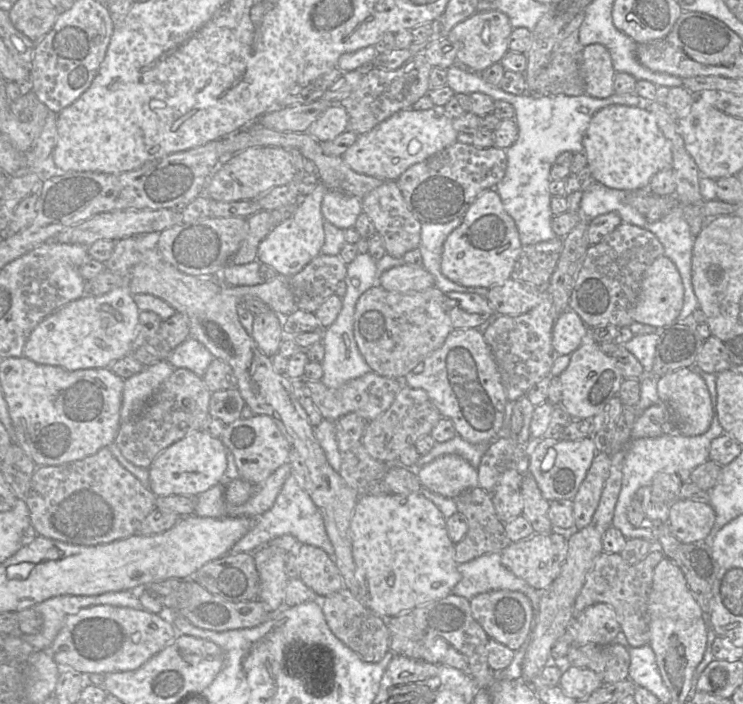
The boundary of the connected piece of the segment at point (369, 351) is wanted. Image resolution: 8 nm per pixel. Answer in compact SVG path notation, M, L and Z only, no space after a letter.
M380 279L378 285L368 289L365 293L363 293L360 296L356 303L354 313L354 325L353 325L354 338L361 355L363 356L368 366L371 368L372 372L380 376L403 381L404 377L409 372L414 370L429 354L439 349L443 345L447 336L454 330L450 317L447 311L444 309L444 296L446 296L445 293L443 293L436 287L430 287L426 290L419 292L407 292L407 293L390 292L381 287Z

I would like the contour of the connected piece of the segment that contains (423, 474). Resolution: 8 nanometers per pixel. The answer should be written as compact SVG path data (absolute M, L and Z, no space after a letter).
M454 454L434 459L416 470L416 475L424 488L451 499L479 487L477 469Z

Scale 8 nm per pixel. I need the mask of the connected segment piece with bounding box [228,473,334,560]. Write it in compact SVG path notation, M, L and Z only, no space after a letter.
M293 473L284 482L271 509L253 518L251 529L234 544L228 554L255 552L267 546L271 540L283 535L291 535L301 544L318 547L334 560L334 549L327 536L322 515Z

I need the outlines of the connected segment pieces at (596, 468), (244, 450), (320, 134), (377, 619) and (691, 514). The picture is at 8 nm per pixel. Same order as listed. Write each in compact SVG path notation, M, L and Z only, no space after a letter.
M599 452L592 461L587 475L573 498L575 530L588 526L599 505L604 484L610 474L611 456Z
M266 415L240 418L227 424L219 439L233 454L240 479L252 484L264 482L274 471L289 462L289 442L274 420Z
M335 104L325 110L306 132L319 142L331 141L346 131L348 120L345 108Z
M344 587L326 597L321 597L319 600L332 633L362 660L376 663L381 661L390 651L390 633L386 618L365 608L349 589Z
M678 499L669 508L669 530L680 542L708 541L712 536L716 513L710 503Z

